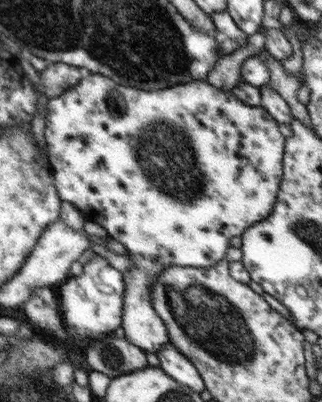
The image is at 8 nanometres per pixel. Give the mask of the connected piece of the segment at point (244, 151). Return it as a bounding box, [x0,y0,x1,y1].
[44,73,285,352]

